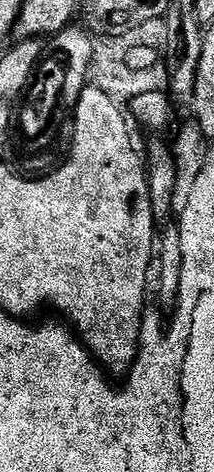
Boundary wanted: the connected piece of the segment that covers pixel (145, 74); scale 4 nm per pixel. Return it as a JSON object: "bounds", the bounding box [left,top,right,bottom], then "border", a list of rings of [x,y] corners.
{"bounds":[89,17,170,106],"border":[[[163,17],[150,19],[125,34],[111,36],[110,43],[106,45],[97,44],[94,49],[93,63],[89,70],[89,78],[92,80],[93,88],[103,91],[120,106],[128,105],[132,99],[144,95],[145,92],[165,92],[170,86],[170,72],[165,62],[159,61],[154,67],[136,72],[128,68],[126,54],[131,46],[138,47],[141,44],[159,46],[160,41],[168,40],[170,29],[167,23],[168,21]]]}

